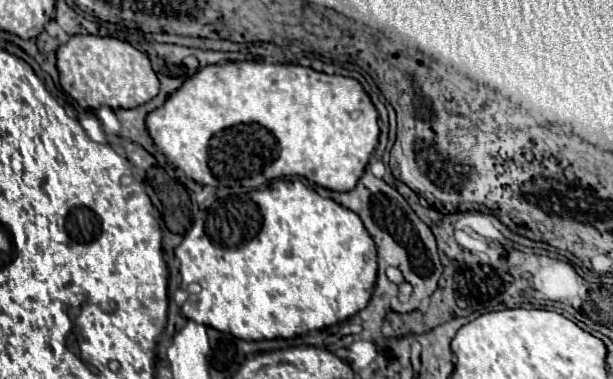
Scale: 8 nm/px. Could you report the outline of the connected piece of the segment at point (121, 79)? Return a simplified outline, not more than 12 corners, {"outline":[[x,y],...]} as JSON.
{"outline":[[72,36],[60,86],[88,110],[136,108],[160,90],[146,54]]}

